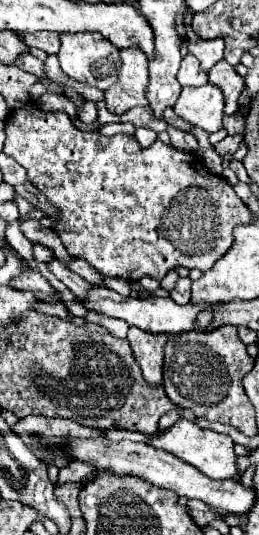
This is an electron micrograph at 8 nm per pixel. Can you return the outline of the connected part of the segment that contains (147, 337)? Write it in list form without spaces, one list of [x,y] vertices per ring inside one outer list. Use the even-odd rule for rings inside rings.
[[[130,327],[128,331],[128,341],[134,351],[134,357],[140,363],[144,379],[150,385],[162,385],[162,359],[166,339],[168,335],[152,335],[134,327]]]

